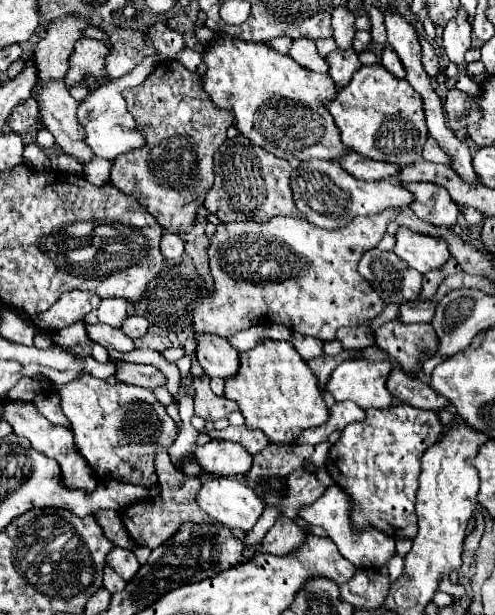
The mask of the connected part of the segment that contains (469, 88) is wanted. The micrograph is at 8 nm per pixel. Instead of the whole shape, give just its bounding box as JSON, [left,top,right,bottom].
[455,75,479,95]

